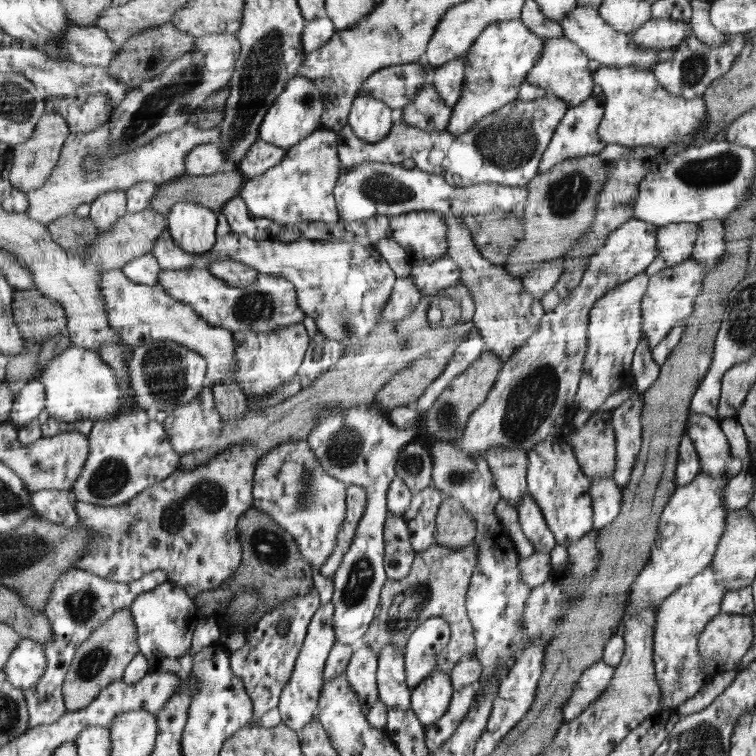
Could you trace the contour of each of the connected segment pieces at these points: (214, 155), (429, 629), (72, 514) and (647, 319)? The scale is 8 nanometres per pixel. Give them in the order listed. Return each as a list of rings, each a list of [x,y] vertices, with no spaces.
[[[217,143],[200,144],[188,154],[185,170],[188,175],[211,175],[227,170],[227,154]]]
[[[440,617],[424,621],[408,637],[404,650],[407,685],[411,690],[438,669],[437,658],[447,647],[450,637],[449,624]]]
[[[73,489],[65,491],[39,490],[32,495],[32,506],[37,512],[37,518],[67,527],[73,527],[79,521],[75,511],[75,502],[77,501]]]
[[[691,258],[650,276],[650,284],[642,301],[643,337],[650,350],[654,350],[680,321],[691,317],[694,302],[702,292],[705,276],[705,270]]]

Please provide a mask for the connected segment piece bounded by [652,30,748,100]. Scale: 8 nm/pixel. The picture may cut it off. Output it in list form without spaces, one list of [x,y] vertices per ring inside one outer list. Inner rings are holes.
[[[689,30],[687,38],[682,44],[674,47],[674,55],[670,59],[659,62],[652,69],[656,80],[660,86],[663,86],[672,96],[692,100],[698,97],[703,97],[703,94],[710,88],[710,83],[726,74],[732,66],[732,62],[739,55],[745,43],[745,38],[748,33],[720,36],[727,39],[727,43],[717,46],[717,48],[709,48],[707,44],[700,42],[693,33]]]

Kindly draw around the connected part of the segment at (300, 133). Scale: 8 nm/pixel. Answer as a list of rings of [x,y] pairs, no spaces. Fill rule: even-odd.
[[[304,75],[292,77],[283,92],[275,98],[274,106],[268,110],[267,117],[259,128],[259,138],[264,142],[284,147],[286,150],[296,146],[300,140],[321,127],[324,110],[326,110],[325,104],[322,104],[322,95],[323,92],[320,92],[312,79]]]

